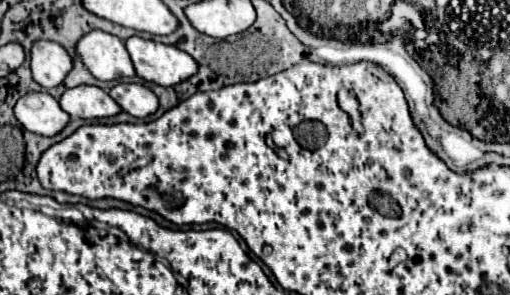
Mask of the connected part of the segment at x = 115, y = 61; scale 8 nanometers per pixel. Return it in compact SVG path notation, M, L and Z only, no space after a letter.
M91 31L77 43L77 53L83 59L85 67L99 81L135 77L135 69L125 43L111 33Z

